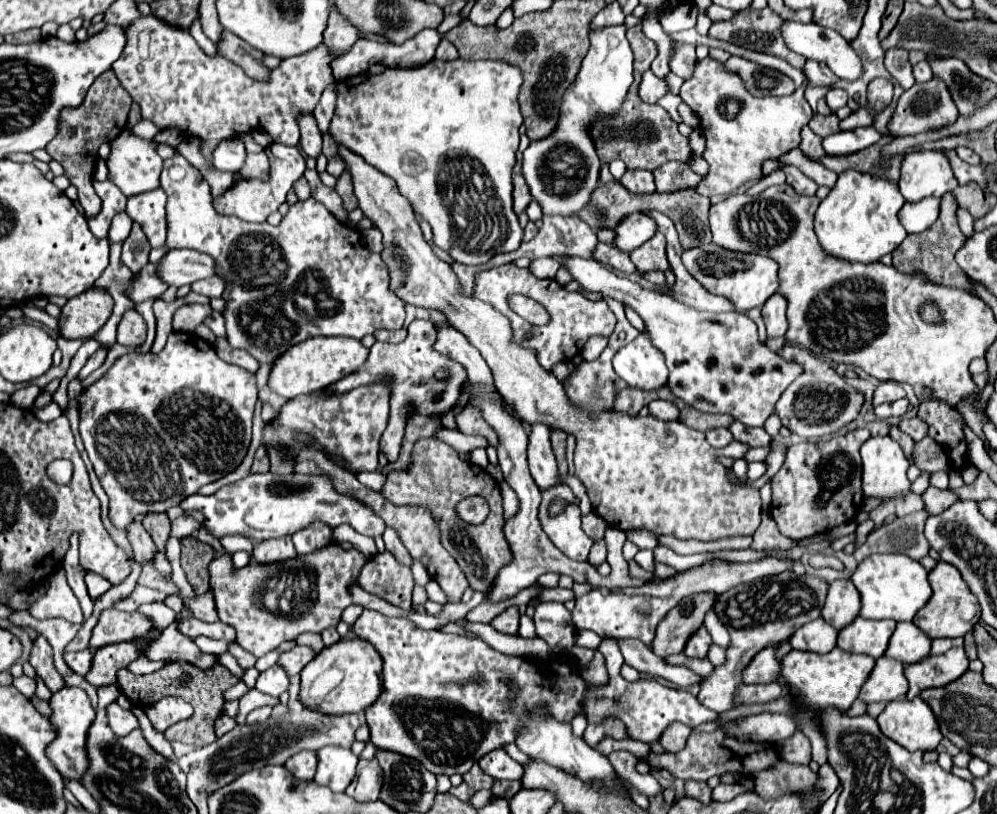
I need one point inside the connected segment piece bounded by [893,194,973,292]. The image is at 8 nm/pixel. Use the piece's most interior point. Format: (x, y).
(932, 253)

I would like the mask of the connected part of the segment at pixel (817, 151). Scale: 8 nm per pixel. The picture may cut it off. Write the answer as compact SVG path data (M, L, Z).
M809 126L803 128L803 134L801 134L801 136L803 136L803 140L801 140L801 146L799 146L799 148L801 148L809 158L821 157L823 153L825 154L822 147L822 138L819 138L817 134L813 134Z

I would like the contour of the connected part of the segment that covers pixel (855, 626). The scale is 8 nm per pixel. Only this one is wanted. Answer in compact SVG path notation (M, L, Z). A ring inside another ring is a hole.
M859 616L839 632L837 646L847 652L869 654L871 658L879 658L887 650L895 624L895 620L867 620Z

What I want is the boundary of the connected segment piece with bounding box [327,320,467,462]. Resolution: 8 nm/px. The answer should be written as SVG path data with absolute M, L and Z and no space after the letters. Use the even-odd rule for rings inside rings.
M413 320L407 330L409 330L409 336L405 338L405 342L401 342L401 344L375 342L371 346L367 362L359 370L355 370L355 374L345 376L339 382L335 382L335 386L327 386L329 394L343 394L347 390L367 384L375 384L375 382L383 382L389 386L391 390L389 426L385 430L385 436L379 442L379 452L385 454L387 462L395 462L399 458L407 418L413 416L413 414L421 414L421 416L447 414L455 406L455 402L461 394L461 388L467 382L467 370L463 368L463 364L459 364L459 362L455 362L455 360L451 360L451 358L433 350L433 342L435 342L433 322ZM439 368L447 368L451 372L451 378L447 380L447 384L441 384L435 378L435 372Z

